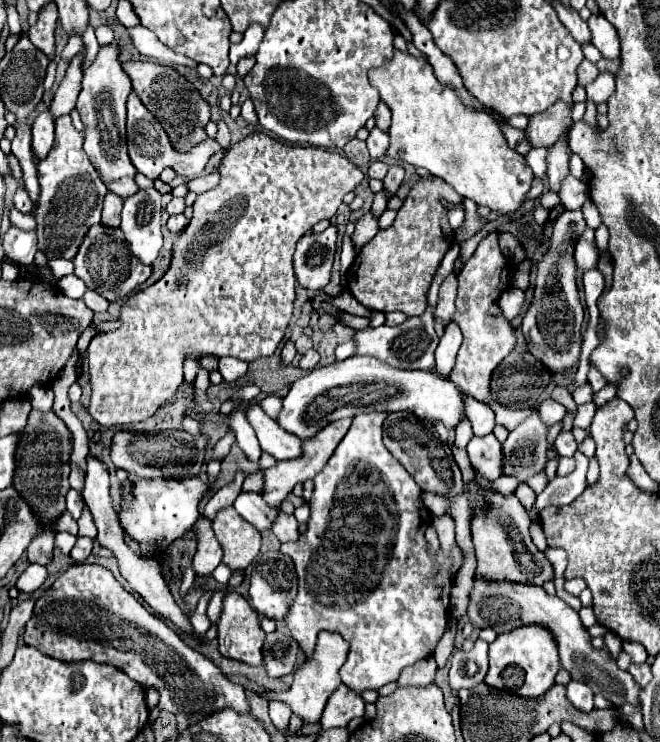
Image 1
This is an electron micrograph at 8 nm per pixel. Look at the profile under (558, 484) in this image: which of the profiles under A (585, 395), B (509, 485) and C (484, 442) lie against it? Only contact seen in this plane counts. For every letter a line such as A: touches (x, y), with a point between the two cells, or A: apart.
A: apart
B: apart
C: apart

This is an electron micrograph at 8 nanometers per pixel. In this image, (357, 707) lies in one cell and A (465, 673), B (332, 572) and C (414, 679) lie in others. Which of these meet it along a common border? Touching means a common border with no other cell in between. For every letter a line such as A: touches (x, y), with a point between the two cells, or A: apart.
A: apart
B: touches (351, 689)
C: apart

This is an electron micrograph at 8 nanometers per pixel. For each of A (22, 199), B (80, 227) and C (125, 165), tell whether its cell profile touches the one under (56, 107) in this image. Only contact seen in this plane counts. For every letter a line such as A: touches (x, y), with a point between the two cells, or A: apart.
A: apart
B: touches (61, 115)
C: touches (80, 90)

